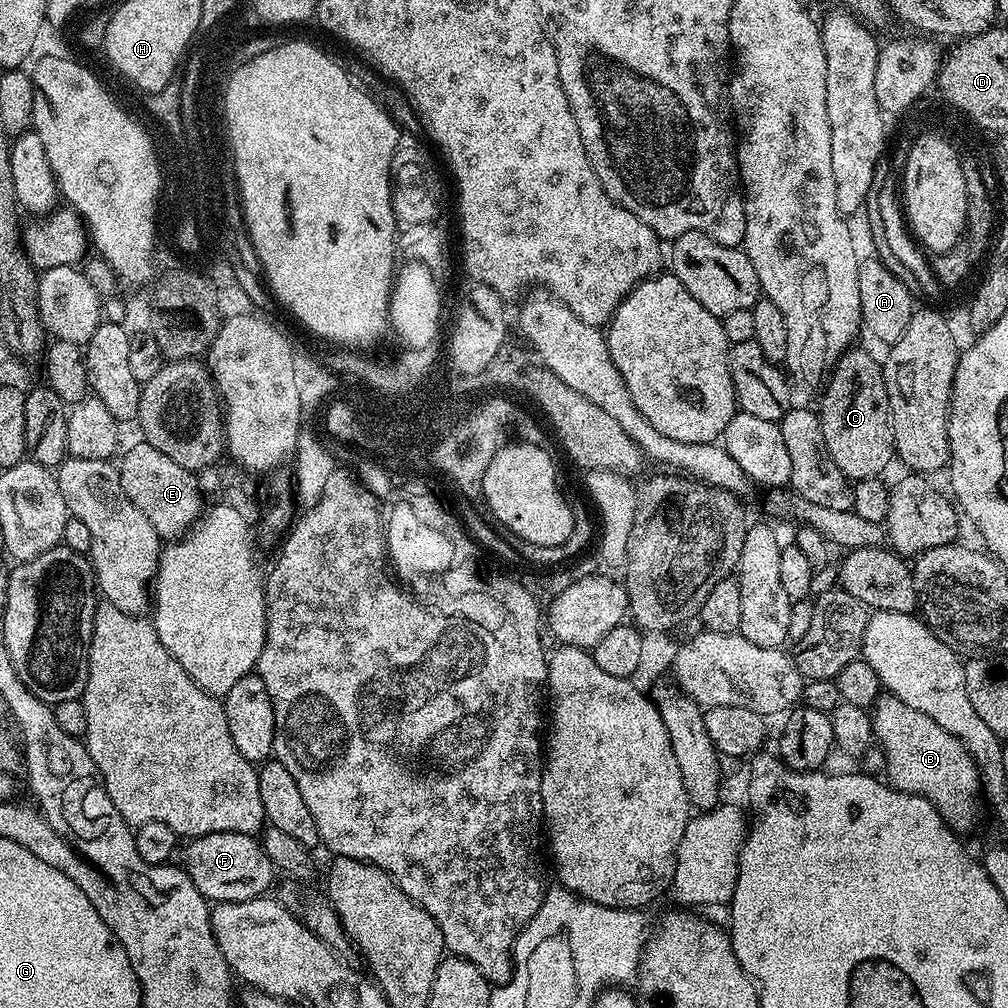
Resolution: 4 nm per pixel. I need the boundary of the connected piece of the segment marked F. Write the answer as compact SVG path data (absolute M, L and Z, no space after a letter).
M215 832L187 841L182 867L204 899L216 904L246 902L263 897L272 884L274 865L264 852L264 845L255 835L237 832Z

